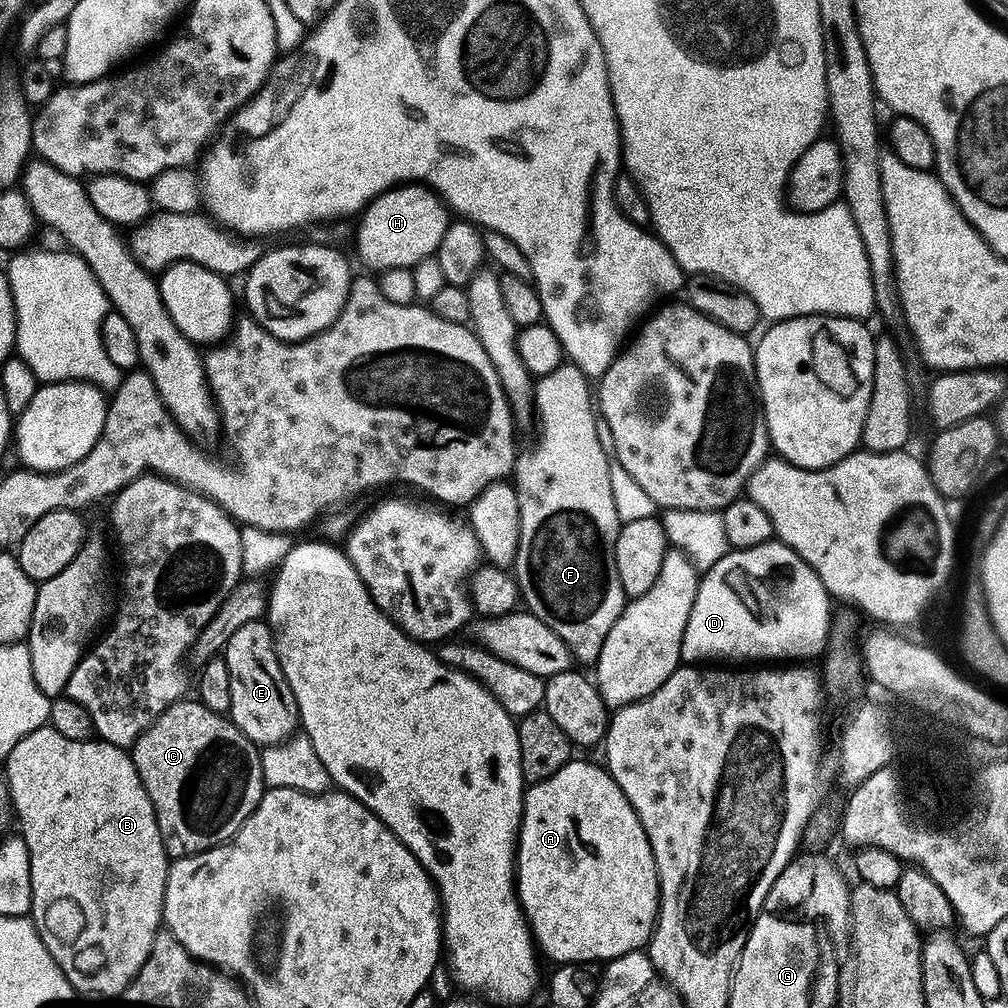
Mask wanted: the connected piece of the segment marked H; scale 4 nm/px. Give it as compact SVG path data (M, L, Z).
M409 182L376 197L367 208L363 209L359 220L360 226L354 230L356 252L366 267L376 268L377 273L382 273L391 268L412 268L418 262L435 257L442 242L442 234L446 234L450 223L450 209L431 188L420 182Z

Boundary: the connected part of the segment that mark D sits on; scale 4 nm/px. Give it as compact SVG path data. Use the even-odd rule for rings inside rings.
M771 540L758 546L731 549L701 577L690 622L682 638L680 658L684 662L800 662L803 656L819 657L827 649L832 597L813 568L784 543Z

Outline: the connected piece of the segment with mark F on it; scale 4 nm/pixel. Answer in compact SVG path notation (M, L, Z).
M571 362L560 364L554 374L535 381L534 416L540 419L540 437L532 452L521 451L517 455L514 469L520 515L514 575L527 611L542 618L542 622L566 642L577 665L592 666L602 654L606 634L610 634L622 614L626 597L614 562L614 542L618 542L621 522L618 510L614 510L614 494L610 494L609 456L600 441L602 428L594 407L594 388L588 384L591 384L589 377Z

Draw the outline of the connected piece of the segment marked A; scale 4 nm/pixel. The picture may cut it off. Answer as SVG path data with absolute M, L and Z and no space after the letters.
M569 760L558 774L546 778L537 784L528 784L524 793L524 813L520 823L520 837L516 840L516 896L520 899L520 909L528 922L528 929L536 941L536 947L557 965L583 964L585 962L607 962L627 952L639 952L652 939L652 931L656 929L656 915L660 909L660 879L654 862L654 854L650 850L650 842L646 830L642 830L642 822L638 822L638 814L634 814L634 806L622 794L618 782L608 773L607 767L587 764L584 760Z

